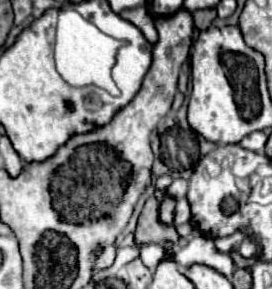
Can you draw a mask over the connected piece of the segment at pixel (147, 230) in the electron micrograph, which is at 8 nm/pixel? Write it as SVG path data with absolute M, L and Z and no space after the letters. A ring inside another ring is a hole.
M151 196L139 216L137 222L137 230L135 230L135 242L141 244L161 244L161 242L175 242L177 244L177 236L171 236L171 228L159 222L159 202L155 196Z

